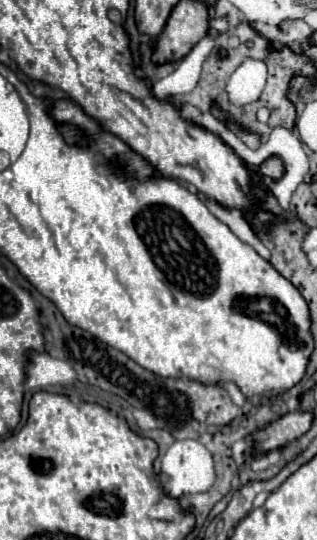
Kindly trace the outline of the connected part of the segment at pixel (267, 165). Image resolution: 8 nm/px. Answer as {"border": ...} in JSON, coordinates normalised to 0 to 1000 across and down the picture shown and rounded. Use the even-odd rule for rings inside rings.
{"border":[[[852,289],[839,300],[826,300],[820,319],[839,322],[839,326],[858,326],[864,333],[877,333],[896,322],[896,300],[877,289]]]}

